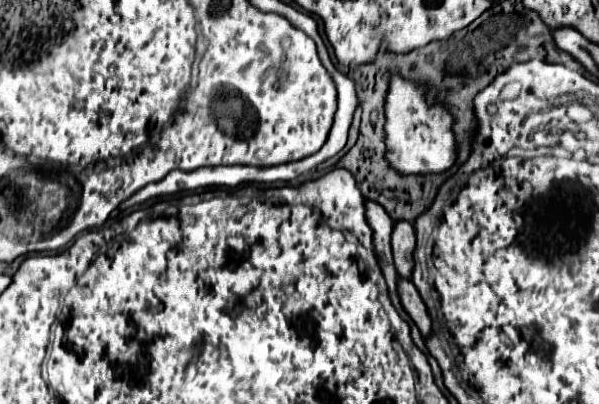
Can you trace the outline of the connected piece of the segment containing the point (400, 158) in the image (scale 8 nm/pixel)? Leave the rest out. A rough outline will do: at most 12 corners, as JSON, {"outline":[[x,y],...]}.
{"outline":[[391,76],[387,160],[401,174],[455,162],[453,118]]}

